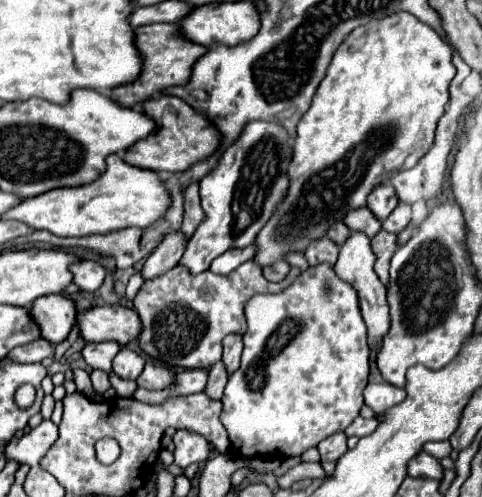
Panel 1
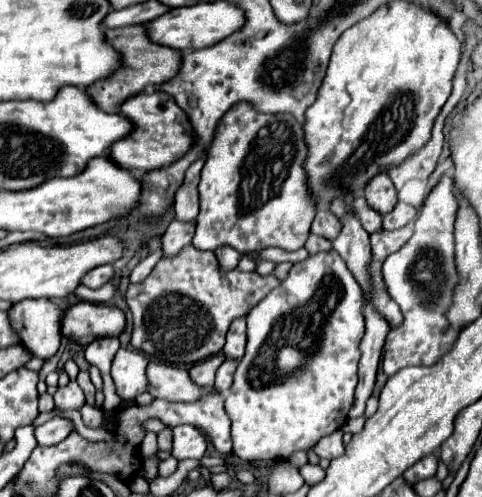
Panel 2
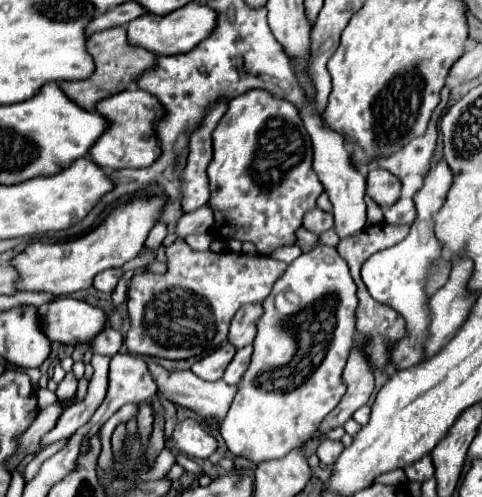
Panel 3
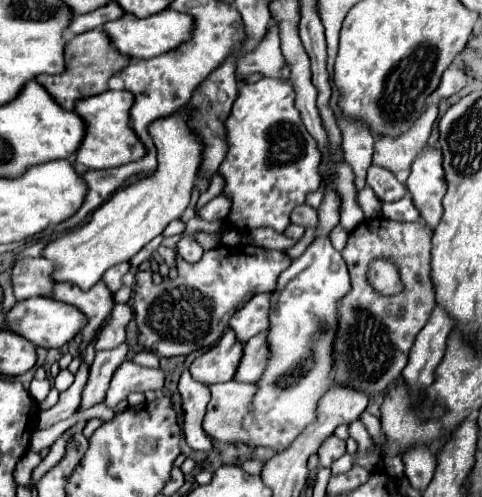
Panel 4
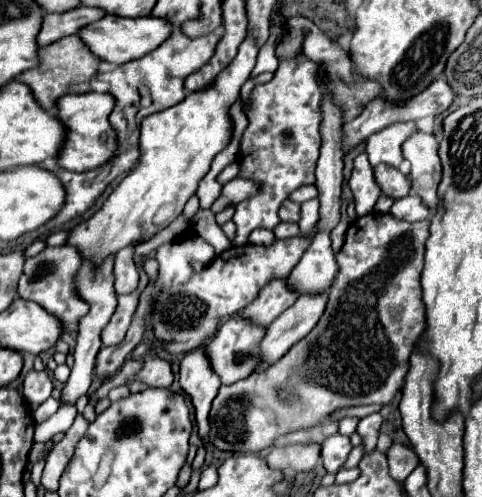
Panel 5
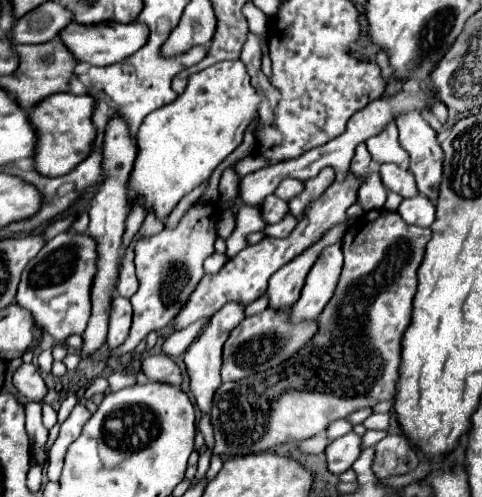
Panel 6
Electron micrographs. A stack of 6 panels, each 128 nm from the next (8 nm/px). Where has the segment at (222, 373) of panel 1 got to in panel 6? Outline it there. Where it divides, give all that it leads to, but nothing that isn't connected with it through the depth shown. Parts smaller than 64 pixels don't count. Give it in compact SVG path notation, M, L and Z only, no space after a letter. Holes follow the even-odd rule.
M340 244L326 246L320 252L310 274L306 276L302 296L294 304L290 314L292 322L314 320L320 316L324 306L334 296L334 288L338 284L340 272L342 272L342 246Z

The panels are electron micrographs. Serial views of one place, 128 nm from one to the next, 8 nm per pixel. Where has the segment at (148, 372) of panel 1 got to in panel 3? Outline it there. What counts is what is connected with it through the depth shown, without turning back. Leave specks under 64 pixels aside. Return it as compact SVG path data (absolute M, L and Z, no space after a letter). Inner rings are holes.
M148 362L148 370L152 372L156 384L158 384L158 392L162 392L164 398L172 400L178 406L188 406L188 410L196 412L196 416L202 416L204 420L216 420L222 422L230 404L232 404L232 396L236 396L236 386L224 384L224 380L218 382L206 382L200 380L198 376L194 376L190 370L184 372L166 372L160 364L156 362Z

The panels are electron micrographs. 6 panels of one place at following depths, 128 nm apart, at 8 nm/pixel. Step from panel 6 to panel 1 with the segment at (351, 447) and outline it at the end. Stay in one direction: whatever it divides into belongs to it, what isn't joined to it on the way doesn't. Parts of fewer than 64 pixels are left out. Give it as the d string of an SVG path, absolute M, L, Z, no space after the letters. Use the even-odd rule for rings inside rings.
M338 432L334 436L328 436L316 448L318 448L322 460L338 460L348 450L346 448L346 434Z

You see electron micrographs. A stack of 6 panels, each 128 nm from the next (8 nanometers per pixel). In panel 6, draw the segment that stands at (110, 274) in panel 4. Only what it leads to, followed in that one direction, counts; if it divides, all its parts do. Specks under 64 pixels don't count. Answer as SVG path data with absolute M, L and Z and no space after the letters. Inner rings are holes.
M152 212L152 214L146 216L146 220L144 220L144 224L142 224L142 228L140 228L140 232L138 232L136 238L140 238L140 236L152 236L152 234L160 232L160 228L164 228L164 222L156 216L156 212ZM130 244L130 248L126 250L126 256L122 260L122 266L120 266L116 292L124 298L130 298L136 290L138 290L138 280L134 274L134 252L132 252L132 244Z

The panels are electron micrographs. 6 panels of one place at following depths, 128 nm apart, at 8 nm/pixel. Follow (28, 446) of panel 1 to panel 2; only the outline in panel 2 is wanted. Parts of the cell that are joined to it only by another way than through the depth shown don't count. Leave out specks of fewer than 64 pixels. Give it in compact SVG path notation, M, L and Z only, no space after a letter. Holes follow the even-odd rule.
M56 416L56 418L44 422L42 426L38 426L34 436L38 440L38 446L54 446L60 440L64 440L72 430L74 430L74 422L70 418Z

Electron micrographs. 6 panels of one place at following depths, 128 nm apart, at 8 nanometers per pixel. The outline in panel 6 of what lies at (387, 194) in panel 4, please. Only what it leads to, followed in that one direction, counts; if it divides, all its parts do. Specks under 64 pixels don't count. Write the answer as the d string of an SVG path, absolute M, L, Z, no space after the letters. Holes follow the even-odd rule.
M382 164L380 166L380 178L388 190L392 190L404 198L418 196L418 188L416 188L412 172L402 170L398 164Z

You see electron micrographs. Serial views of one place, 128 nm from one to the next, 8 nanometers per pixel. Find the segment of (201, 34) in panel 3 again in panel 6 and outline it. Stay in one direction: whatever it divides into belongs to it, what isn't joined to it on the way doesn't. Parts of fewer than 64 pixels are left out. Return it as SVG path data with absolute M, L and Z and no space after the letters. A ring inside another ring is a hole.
M110 22L110 24L92 24L92 26L68 24L58 34L58 38L64 40L64 44L68 44L68 50L72 50L72 56L76 56L76 62L86 62L92 66L108 66L108 64L122 62L124 58L140 50L146 44L148 28L138 22L132 22L132 24Z

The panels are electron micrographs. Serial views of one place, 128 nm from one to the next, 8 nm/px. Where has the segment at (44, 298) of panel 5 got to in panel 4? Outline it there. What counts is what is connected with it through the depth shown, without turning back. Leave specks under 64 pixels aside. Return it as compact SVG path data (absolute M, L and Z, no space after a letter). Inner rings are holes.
M22 258L12 268L12 286L16 300L26 300L32 296L52 298L52 288L56 280L52 280L52 272L56 272L56 264L44 258Z

